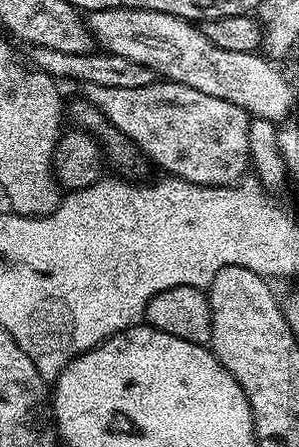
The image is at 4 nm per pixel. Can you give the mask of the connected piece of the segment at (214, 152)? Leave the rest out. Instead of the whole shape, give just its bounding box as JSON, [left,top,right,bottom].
[84,80,251,186]

